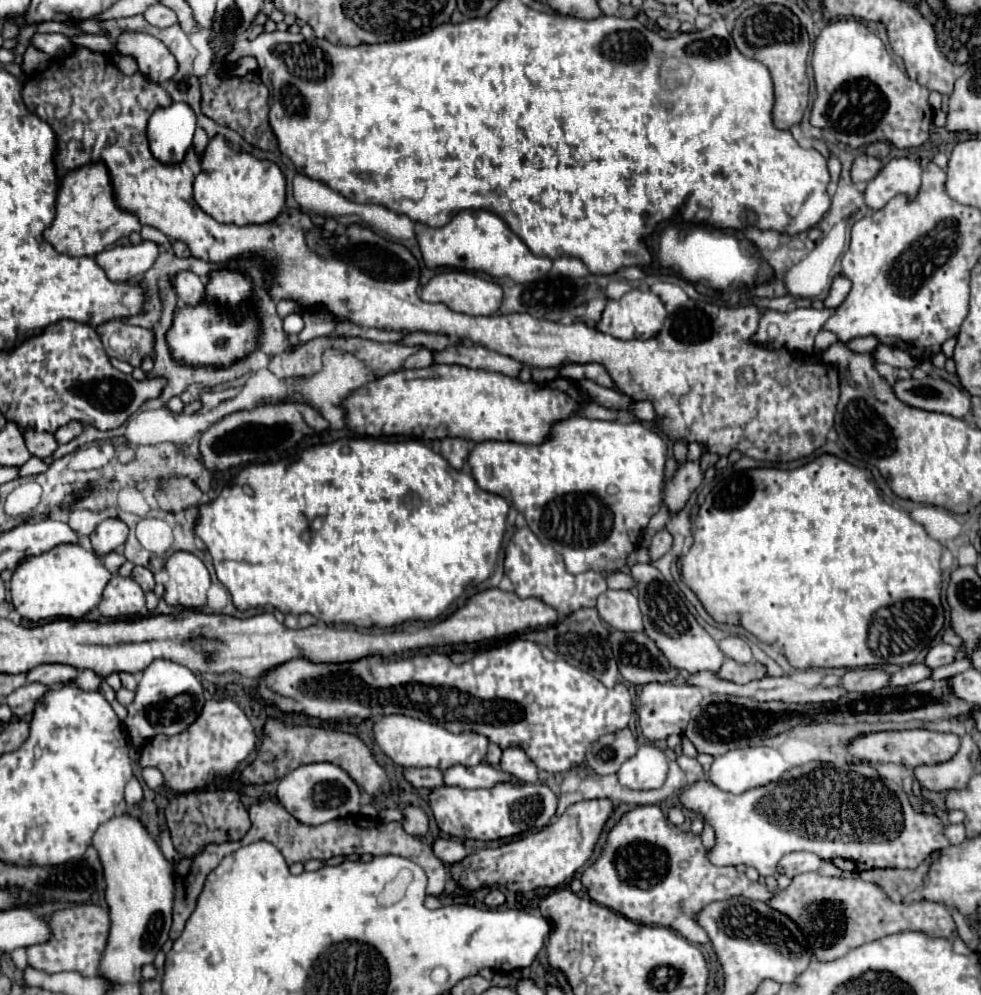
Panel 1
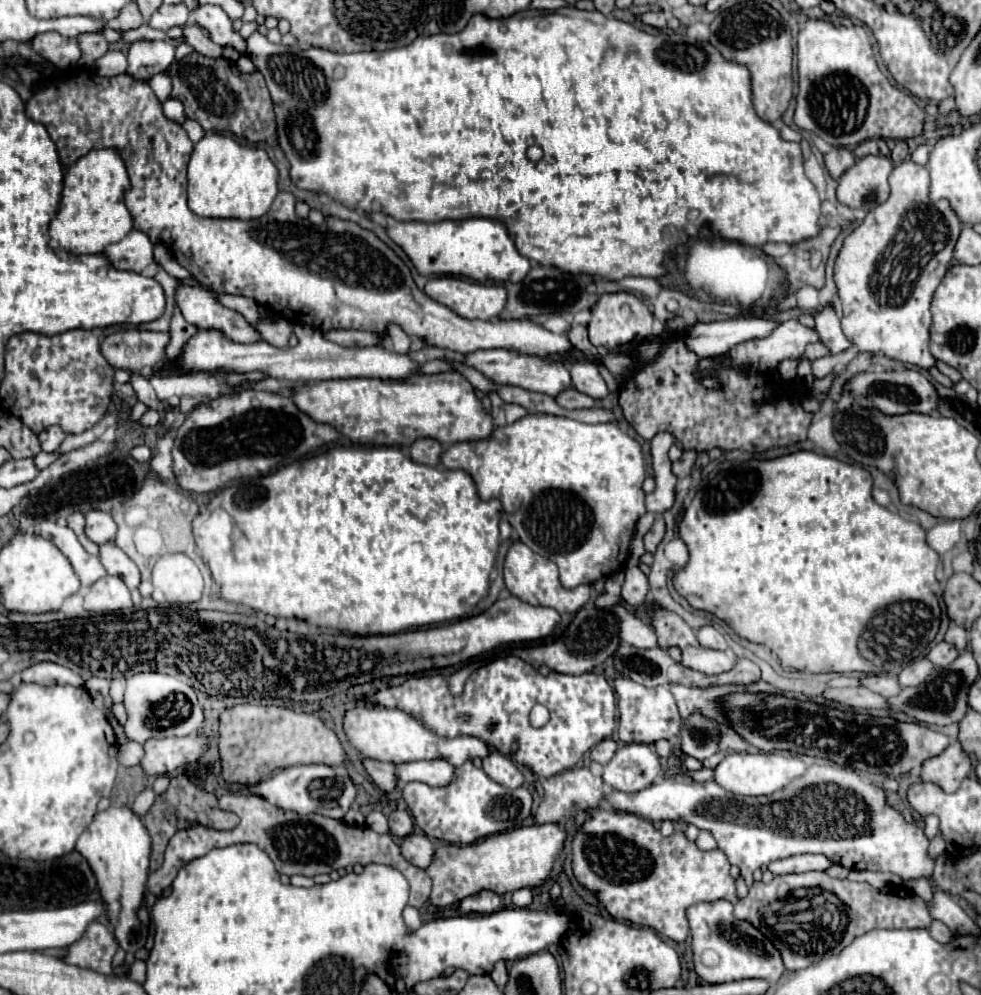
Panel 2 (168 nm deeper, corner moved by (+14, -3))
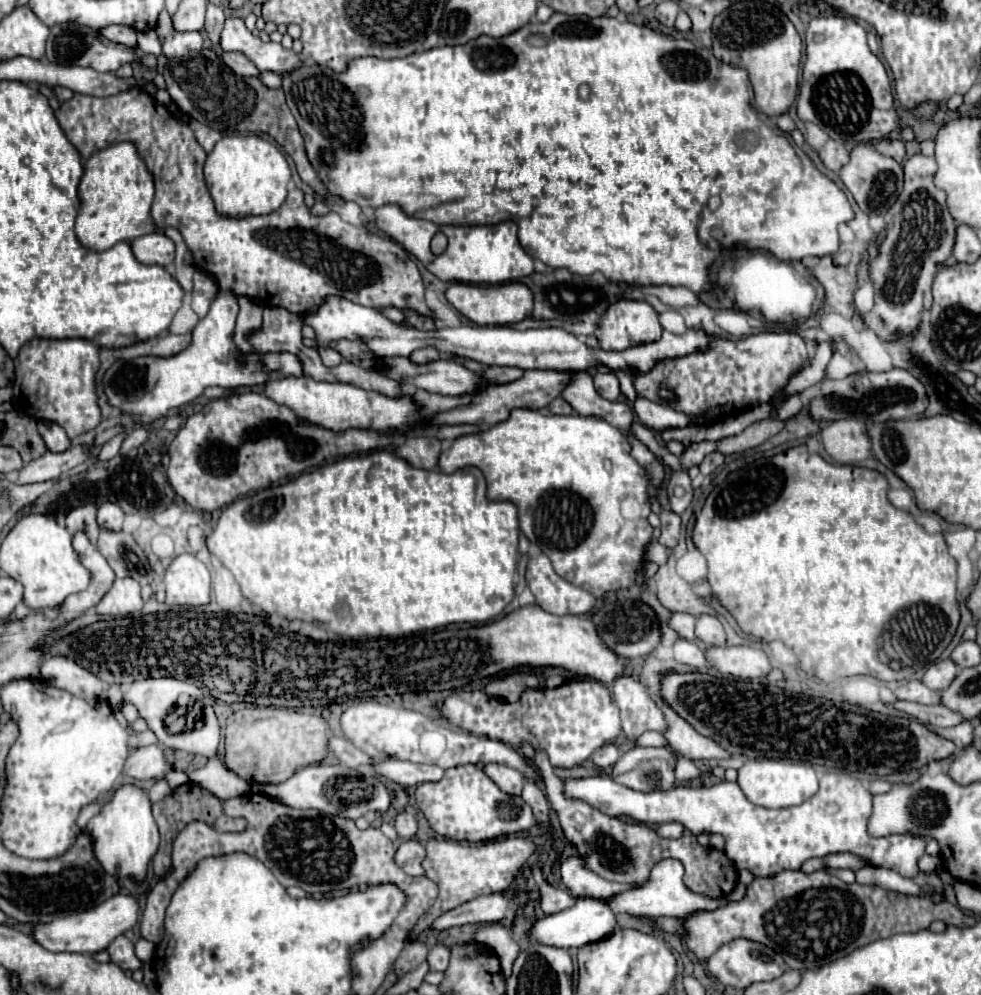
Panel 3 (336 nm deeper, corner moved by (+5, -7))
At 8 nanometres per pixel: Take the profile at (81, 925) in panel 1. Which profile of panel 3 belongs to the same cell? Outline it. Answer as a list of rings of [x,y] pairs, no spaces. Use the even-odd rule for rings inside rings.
[[[124,935],[118,937],[110,947],[108,947],[108,953],[110,953],[110,961],[116,963],[120,969],[124,971],[136,971],[142,967],[142,961],[136,957],[134,953],[134,943],[130,943]]]

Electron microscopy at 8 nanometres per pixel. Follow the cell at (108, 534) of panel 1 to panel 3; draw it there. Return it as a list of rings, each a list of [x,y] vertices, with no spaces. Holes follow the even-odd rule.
[[[106,503],[98,507],[98,525],[110,531],[120,531],[122,529],[122,521],[124,521],[124,511],[120,509],[120,505],[114,503]]]

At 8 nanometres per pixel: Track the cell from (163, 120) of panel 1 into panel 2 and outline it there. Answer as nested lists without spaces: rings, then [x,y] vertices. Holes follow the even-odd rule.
[[[173,97],[163,103],[163,113],[165,113],[165,117],[169,117],[171,121],[177,121],[177,123],[183,123],[183,121],[185,121],[183,105],[181,105],[181,101],[177,101],[177,99],[173,99]]]

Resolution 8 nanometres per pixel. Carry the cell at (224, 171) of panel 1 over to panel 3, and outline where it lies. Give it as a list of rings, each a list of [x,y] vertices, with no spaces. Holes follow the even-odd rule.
[[[258,135],[222,137],[204,165],[204,177],[218,213],[230,217],[268,215],[286,199],[286,185],[292,177],[282,151]]]

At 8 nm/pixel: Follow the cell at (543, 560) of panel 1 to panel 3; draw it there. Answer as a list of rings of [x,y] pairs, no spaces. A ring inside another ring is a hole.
[[[546,555],[528,561],[526,581],[532,593],[536,595],[536,605],[540,605],[548,613],[584,615],[594,607],[596,599],[584,589],[562,581],[562,577],[558,577]]]

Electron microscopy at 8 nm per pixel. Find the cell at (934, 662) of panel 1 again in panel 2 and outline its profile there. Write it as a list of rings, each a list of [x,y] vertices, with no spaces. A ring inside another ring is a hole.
[[[941,641],[941,643],[937,643],[935,647],[931,647],[931,651],[927,653],[927,659],[929,659],[935,667],[945,667],[945,665],[949,665],[957,655],[959,655],[959,653],[957,653],[957,649],[955,649],[953,645]]]

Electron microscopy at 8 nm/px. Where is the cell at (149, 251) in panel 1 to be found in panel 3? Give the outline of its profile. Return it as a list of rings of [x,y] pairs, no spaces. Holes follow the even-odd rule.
[[[148,233],[132,241],[132,251],[138,261],[148,265],[170,265],[176,255],[174,241],[164,233]]]

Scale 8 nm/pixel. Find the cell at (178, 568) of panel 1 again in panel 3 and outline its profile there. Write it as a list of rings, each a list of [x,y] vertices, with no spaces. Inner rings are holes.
[[[178,555],[166,569],[168,605],[206,605],[210,601],[210,571],[194,555]]]

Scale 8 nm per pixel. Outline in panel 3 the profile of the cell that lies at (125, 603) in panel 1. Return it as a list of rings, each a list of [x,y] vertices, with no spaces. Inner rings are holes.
[[[124,577],[124,579],[114,581],[112,589],[96,605],[96,611],[98,615],[118,617],[118,615],[136,613],[142,609],[142,605],[144,601],[140,597],[140,583],[134,581],[132,577]]]

